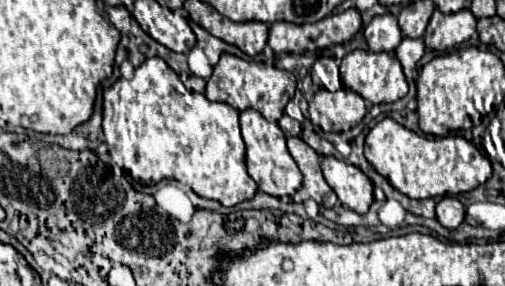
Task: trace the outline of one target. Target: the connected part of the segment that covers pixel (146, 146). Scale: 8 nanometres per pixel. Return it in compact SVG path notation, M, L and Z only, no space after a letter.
M153 57L153 59L147 59L141 67L135 69L135 75L133 79L117 79L113 87L109 87L105 93L103 93L103 131L105 131L105 143L109 145L109 155L111 159L125 171L131 173L131 177L135 181L141 181L145 185L153 185L153 183L159 183L161 179L177 179L179 183L183 185L189 185L199 197L205 197L205 199L213 199L213 201L219 201L221 205L225 207L235 207L237 203L241 201L247 201L247 199L253 199L255 193L257 193L257 183L249 177L247 169L245 169L245 143L241 139L241 131L239 131L239 111L233 109L231 105L227 103L213 103L209 101L205 95L201 93L195 93L195 91L187 91L185 85L181 83L179 75L159 57Z

